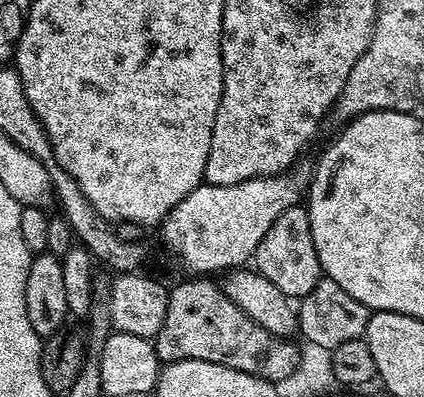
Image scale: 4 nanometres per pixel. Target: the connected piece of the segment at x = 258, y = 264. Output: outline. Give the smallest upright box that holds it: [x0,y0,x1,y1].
[252,206,324,297]

